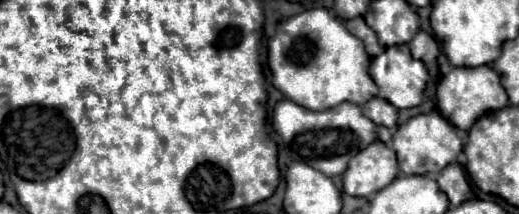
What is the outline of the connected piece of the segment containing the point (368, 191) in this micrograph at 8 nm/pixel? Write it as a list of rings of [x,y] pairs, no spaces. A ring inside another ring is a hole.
[[[375,140],[349,162],[349,168],[343,172],[343,190],[349,196],[367,198],[385,188],[397,172],[395,152],[381,140]]]

